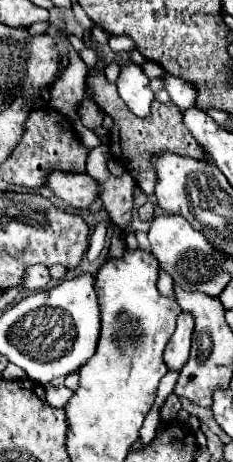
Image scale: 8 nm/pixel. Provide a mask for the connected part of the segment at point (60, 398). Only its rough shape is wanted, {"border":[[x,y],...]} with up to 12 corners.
{"border":[[45,385],[45,399],[51,407],[65,407],[73,391],[65,385]]}

